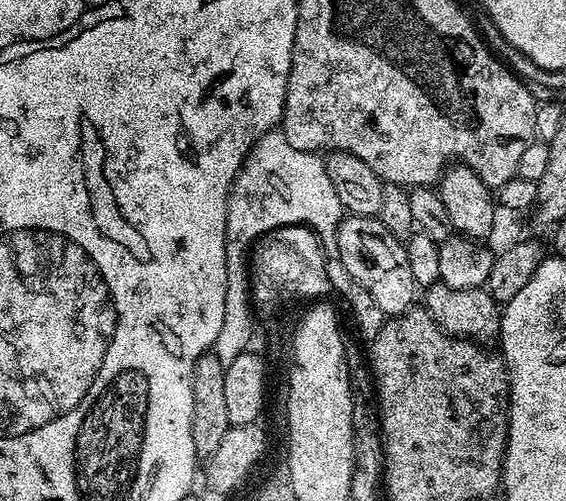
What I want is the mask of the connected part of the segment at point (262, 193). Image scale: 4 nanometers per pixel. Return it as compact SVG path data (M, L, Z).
M280 130L264 133L253 144L228 196L224 234L228 271L226 312L222 314L222 330L218 330L214 345L218 362L225 366L234 362L234 358L249 351L251 345L248 343L252 340L257 317L249 296L249 251L256 240L275 228L304 225L315 232L325 249L332 250L335 249L336 231L344 215L344 206L334 191L334 182L330 182L324 160L317 153L294 150Z

